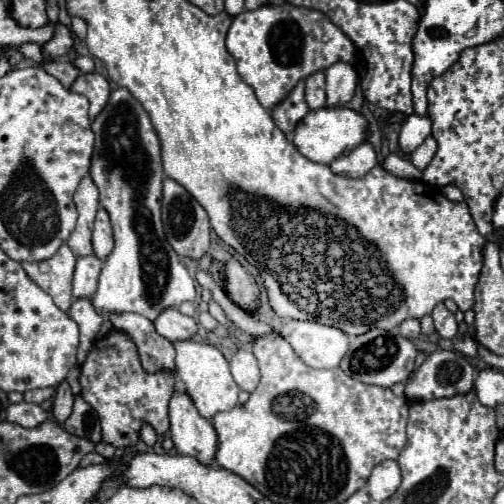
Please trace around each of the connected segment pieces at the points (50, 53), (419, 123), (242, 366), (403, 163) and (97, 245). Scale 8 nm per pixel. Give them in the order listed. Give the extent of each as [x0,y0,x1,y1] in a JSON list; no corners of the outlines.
[[43,25,73,57],[399,115,431,155],[229,349,259,393],[383,153,421,179],[93,207,113,259]]

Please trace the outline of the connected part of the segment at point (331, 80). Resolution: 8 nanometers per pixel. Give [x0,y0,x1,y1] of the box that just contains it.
[325,63,357,107]

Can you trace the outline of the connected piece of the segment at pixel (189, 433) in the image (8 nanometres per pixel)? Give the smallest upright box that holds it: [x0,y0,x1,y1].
[169,391,217,463]

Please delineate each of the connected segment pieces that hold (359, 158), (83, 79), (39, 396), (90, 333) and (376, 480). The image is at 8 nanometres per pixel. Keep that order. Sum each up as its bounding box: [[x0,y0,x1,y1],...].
[[329,143,377,179],[71,73,111,121],[25,387,55,403],[69,299,105,365],[367,461,401,501]]

